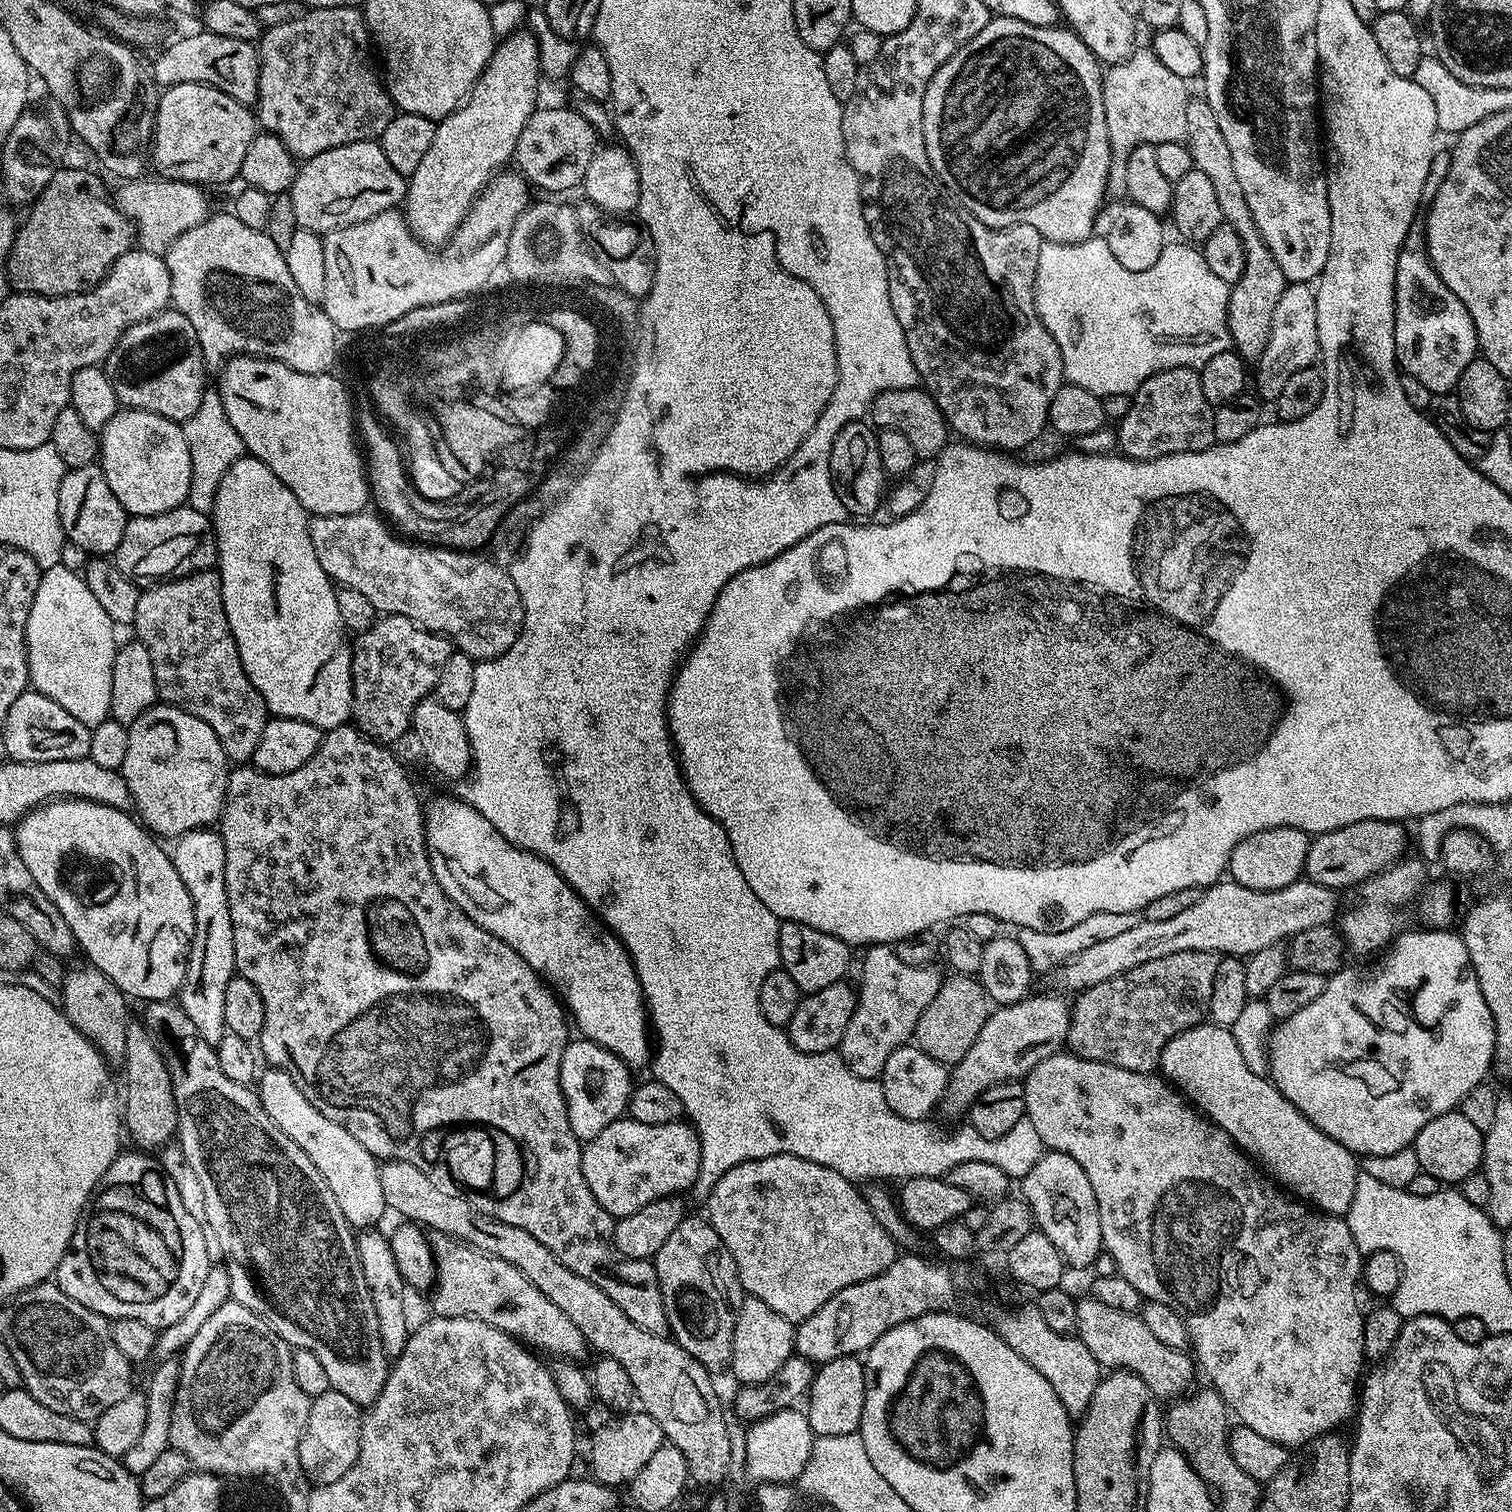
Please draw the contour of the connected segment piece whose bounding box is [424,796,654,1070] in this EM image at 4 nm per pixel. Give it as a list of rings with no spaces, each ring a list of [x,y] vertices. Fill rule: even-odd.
[[[444,796],[441,800],[434,801],[432,805],[427,805],[424,814],[424,841],[428,847],[428,857],[430,858],[432,873],[436,881],[442,886],[444,893],[470,919],[478,922],[478,926],[482,926],[490,934],[494,934],[494,938],[502,938],[502,942],[506,942],[506,946],[513,948],[540,975],[541,980],[547,982],[555,989],[565,1009],[570,1013],[575,1027],[576,1024],[580,1027],[579,1035],[583,1039],[592,1040],[595,1044],[608,1048],[615,1056],[622,1058],[622,1062],[633,1070],[639,1070],[643,1064],[645,1067],[651,1061],[654,1055],[654,1044],[650,1039],[650,1017],[644,1002],[644,991],[636,973],[636,965],[633,964],[632,957],[628,955],[628,950],[624,947],[624,943],[610,929],[604,927],[603,923],[594,915],[592,909],[588,907],[587,902],[562,878],[562,874],[558,869],[550,866],[550,862],[543,860],[541,856],[535,856],[532,852],[527,852],[524,848],[518,848],[506,838],[502,838],[502,834],[498,834],[498,830],[494,830],[492,823],[486,818],[482,818],[482,814],[478,810],[474,810],[474,806],[470,806],[468,801],[463,798],[451,800],[450,797]]]

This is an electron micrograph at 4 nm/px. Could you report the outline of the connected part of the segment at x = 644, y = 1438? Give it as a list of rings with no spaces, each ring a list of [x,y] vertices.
[[[630,1410],[621,1413],[618,1420],[604,1425],[594,1436],[590,1448],[590,1466],[593,1479],[611,1488],[629,1485],[666,1442],[664,1431],[648,1412]]]

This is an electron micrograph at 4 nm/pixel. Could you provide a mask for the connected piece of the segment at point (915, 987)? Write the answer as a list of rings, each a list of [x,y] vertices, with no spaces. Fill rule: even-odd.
[[[873,944],[865,952],[868,953],[860,968],[856,1009],[846,1026],[846,1034],[842,1034],[838,1051],[854,1075],[874,1080],[884,1072],[890,1054],[915,1037],[918,1018],[922,1018],[922,1010],[926,1010],[934,994],[938,994],[945,973],[939,972],[935,963],[906,966],[906,962],[898,958],[895,947],[887,944]]]

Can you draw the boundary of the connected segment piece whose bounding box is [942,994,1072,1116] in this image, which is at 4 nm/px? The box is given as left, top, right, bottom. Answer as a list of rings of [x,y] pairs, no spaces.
[[[1029,994],[1023,1000],[1019,1000],[1017,1004],[997,1007],[989,1015],[986,1026],[982,1026],[982,1034],[978,1034],[978,1038],[974,1038],[974,1046],[970,1046],[966,1058],[962,1058],[960,1063],[951,1069],[948,1088],[944,1092],[942,1101],[942,1112],[944,1108],[944,1112],[948,1116],[956,1116],[960,1111],[961,1115],[990,1086],[1019,1081],[1027,1076],[1030,1070],[1034,1070],[1034,1066],[1038,1066],[1038,1062],[1056,1055],[1065,1047],[1072,1010],[1069,1001],[1064,1001],[1067,999],[1063,995],[1052,995],[1056,996]]]

